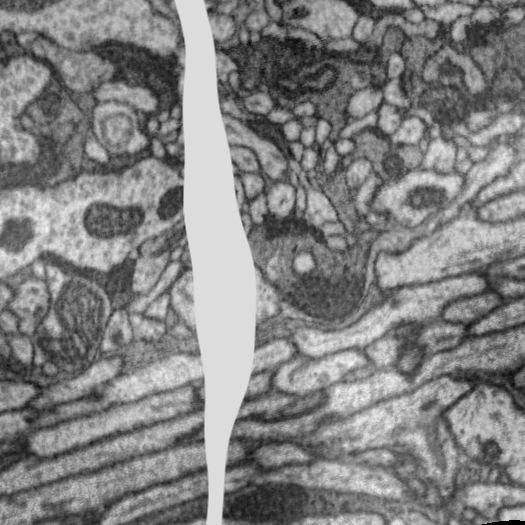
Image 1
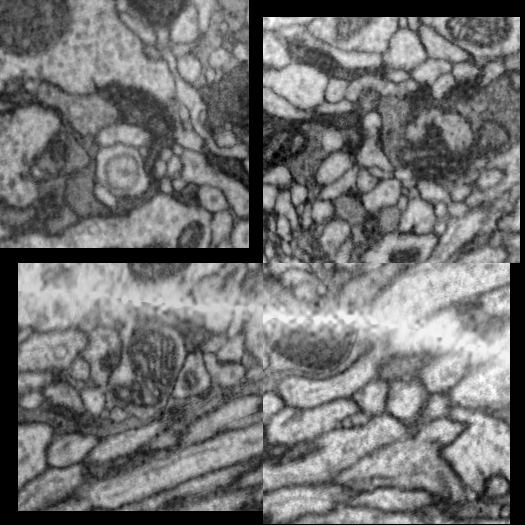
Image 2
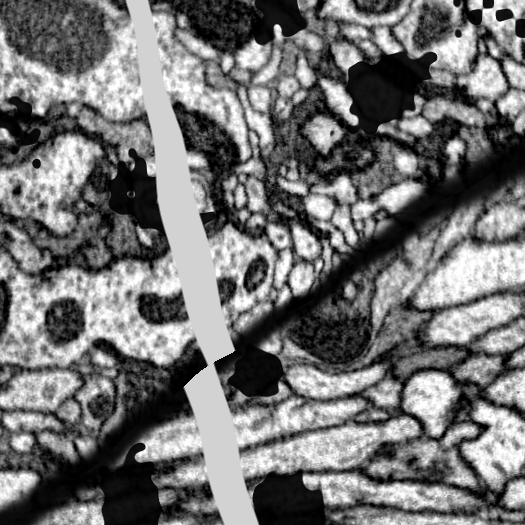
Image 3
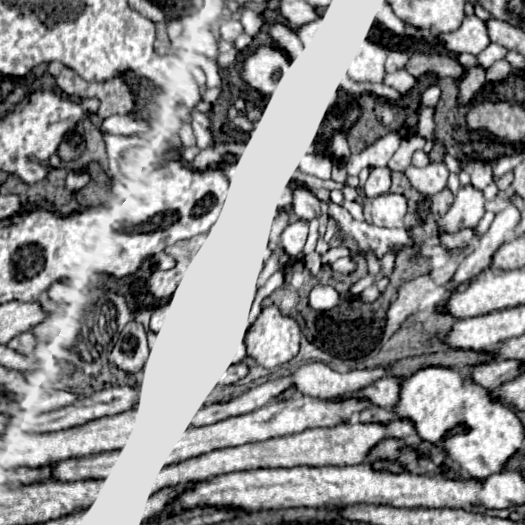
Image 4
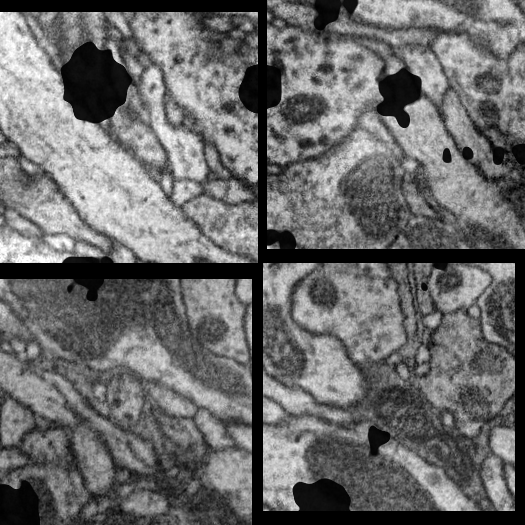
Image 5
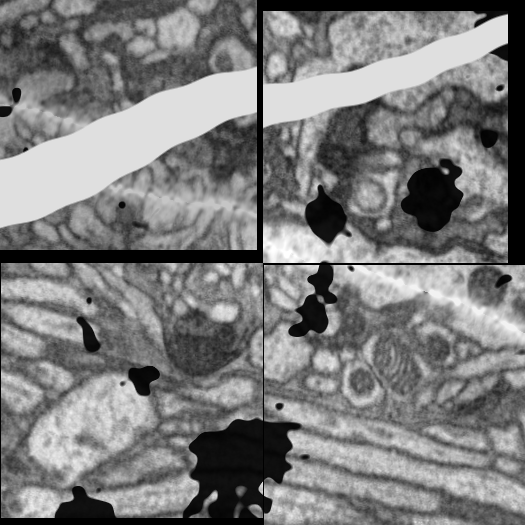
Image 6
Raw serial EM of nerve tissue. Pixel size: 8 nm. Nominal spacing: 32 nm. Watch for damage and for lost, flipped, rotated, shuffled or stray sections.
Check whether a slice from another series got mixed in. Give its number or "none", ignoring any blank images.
5

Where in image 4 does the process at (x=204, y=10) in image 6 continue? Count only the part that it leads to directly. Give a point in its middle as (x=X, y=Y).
(x=297, y=10)

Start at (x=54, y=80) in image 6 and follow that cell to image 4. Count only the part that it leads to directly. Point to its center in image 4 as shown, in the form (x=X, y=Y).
(x=506, y=119)

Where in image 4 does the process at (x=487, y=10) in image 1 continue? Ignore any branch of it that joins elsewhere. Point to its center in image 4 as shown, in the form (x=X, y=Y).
(x=520, y=61)

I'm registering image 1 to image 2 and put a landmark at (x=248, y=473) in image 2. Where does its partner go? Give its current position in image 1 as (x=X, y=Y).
(x=180, y=433)

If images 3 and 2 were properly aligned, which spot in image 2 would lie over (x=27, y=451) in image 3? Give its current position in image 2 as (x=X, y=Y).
(x=37, y=409)

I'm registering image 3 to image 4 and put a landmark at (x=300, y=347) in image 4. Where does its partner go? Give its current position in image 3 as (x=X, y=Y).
(x=284, y=346)

